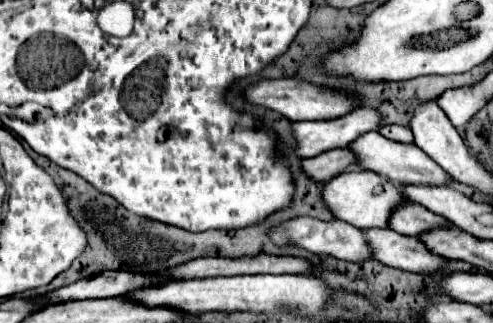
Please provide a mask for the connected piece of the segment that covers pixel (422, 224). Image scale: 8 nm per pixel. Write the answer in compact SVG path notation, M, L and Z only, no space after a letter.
M405 204L395 210L389 218L389 228L403 234L403 236L419 236L435 228L453 228L449 220L445 220L439 214L433 214L431 210L419 206L419 204Z

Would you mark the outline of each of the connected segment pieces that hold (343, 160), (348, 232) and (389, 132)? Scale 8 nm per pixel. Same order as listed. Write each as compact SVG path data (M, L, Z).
M349 148L327 150L319 156L303 160L303 170L307 172L307 176L319 182L327 182L337 174L343 174L345 170L353 170L353 168L357 168L357 160L353 150Z
M293 218L293 220L273 228L271 238L277 244L293 242L295 246L307 248L309 252L313 252L317 256L333 256L333 258L347 260L347 262L365 262L365 260L373 258L373 248L367 242L363 230L359 230L347 222L341 222L341 220L323 222L323 220L315 220L315 218Z
M387 124L387 126L381 126L379 130L385 138L389 140L395 140L395 142L413 142L413 134L411 134L411 128L407 126L397 126L397 124Z

